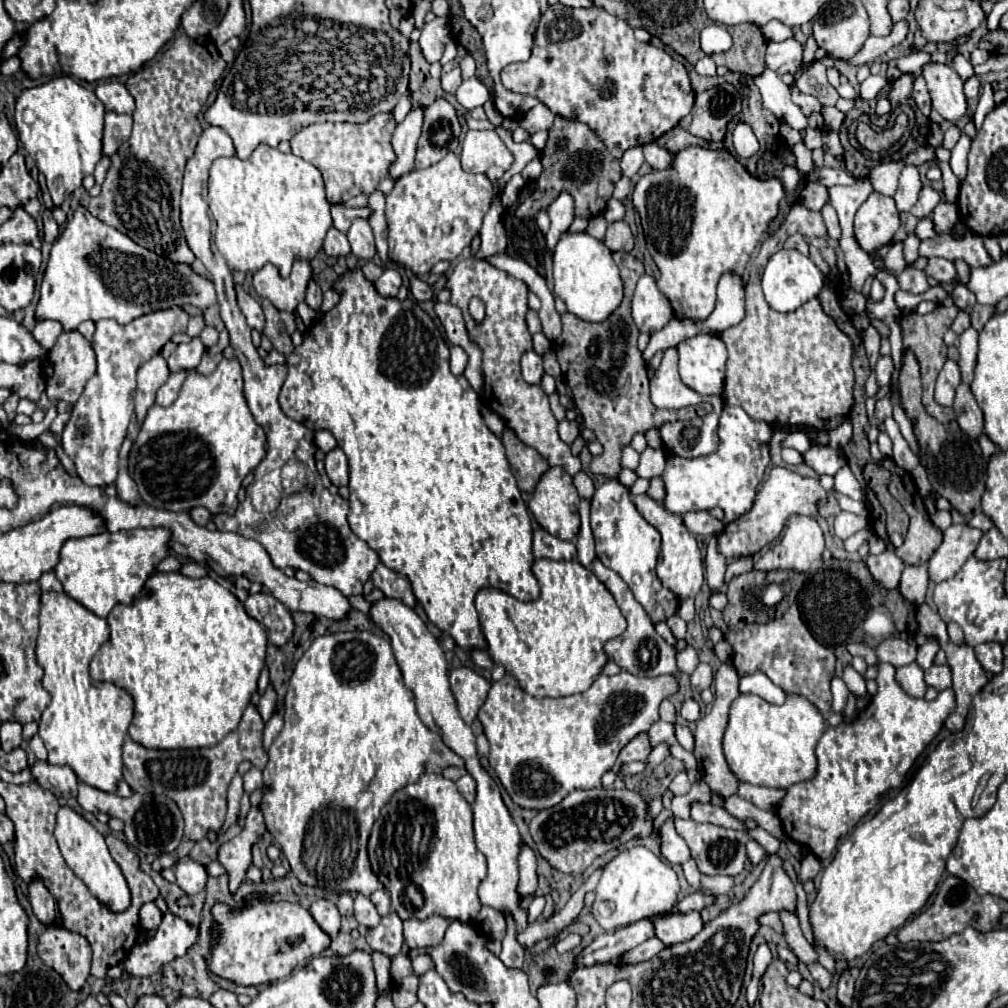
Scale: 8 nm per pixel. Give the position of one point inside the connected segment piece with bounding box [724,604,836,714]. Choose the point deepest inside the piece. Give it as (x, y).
(784, 649)

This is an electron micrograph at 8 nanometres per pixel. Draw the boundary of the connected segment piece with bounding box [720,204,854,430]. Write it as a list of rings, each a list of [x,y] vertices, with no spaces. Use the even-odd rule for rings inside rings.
[[[794,204],[784,224],[762,244],[756,260],[750,266],[746,282],[746,316],[740,324],[722,332],[728,348],[724,404],[742,406],[752,420],[782,426],[810,426],[816,430],[834,430],[846,422],[854,406],[854,346],[852,340],[836,326],[836,322],[822,310],[818,298],[808,300],[802,308],[790,314],[772,310],[760,288],[760,274],[790,234],[826,236],[824,218],[802,204]]]

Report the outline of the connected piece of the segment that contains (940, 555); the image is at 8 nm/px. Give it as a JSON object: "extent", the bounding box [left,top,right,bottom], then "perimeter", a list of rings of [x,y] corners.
{"extent":[928,524,982,584],"perimeter":[[[952,524],[948,530],[944,530],[944,542],[928,562],[930,580],[938,584],[952,578],[964,566],[970,554],[974,554],[980,538],[982,532],[970,528],[968,524]]]}

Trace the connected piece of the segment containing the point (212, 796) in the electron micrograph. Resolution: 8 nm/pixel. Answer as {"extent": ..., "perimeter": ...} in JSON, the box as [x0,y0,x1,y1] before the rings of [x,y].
{"extent":[124,704,268,840],"perimeter":[[[250,704],[240,720],[240,726],[224,740],[210,748],[194,750],[148,750],[134,740],[124,742],[124,780],[138,794],[164,794],[172,798],[184,816],[184,834],[190,840],[202,840],[208,830],[218,830],[226,816],[226,790],[240,762],[250,760],[260,770],[268,762],[262,748],[264,720],[254,704]]]}

